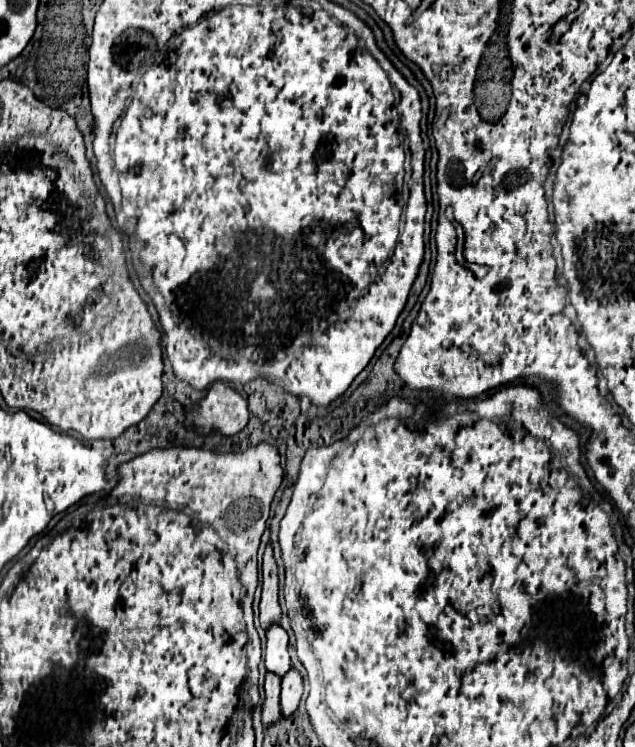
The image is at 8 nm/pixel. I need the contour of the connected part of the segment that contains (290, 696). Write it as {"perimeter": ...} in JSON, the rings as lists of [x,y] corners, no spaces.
{"perimeter":[[[292,668],[284,678],[282,678],[282,694],[280,694],[280,708],[282,716],[288,718],[292,712],[298,708],[302,698],[302,676]]]}

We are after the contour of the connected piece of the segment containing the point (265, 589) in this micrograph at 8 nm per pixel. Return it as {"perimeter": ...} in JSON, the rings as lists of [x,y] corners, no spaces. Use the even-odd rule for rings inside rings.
{"perimeter":[[[268,544],[262,560],[262,598],[260,598],[260,626],[268,630],[268,626],[280,620],[280,604],[278,604],[278,570],[272,556],[272,546]]]}

